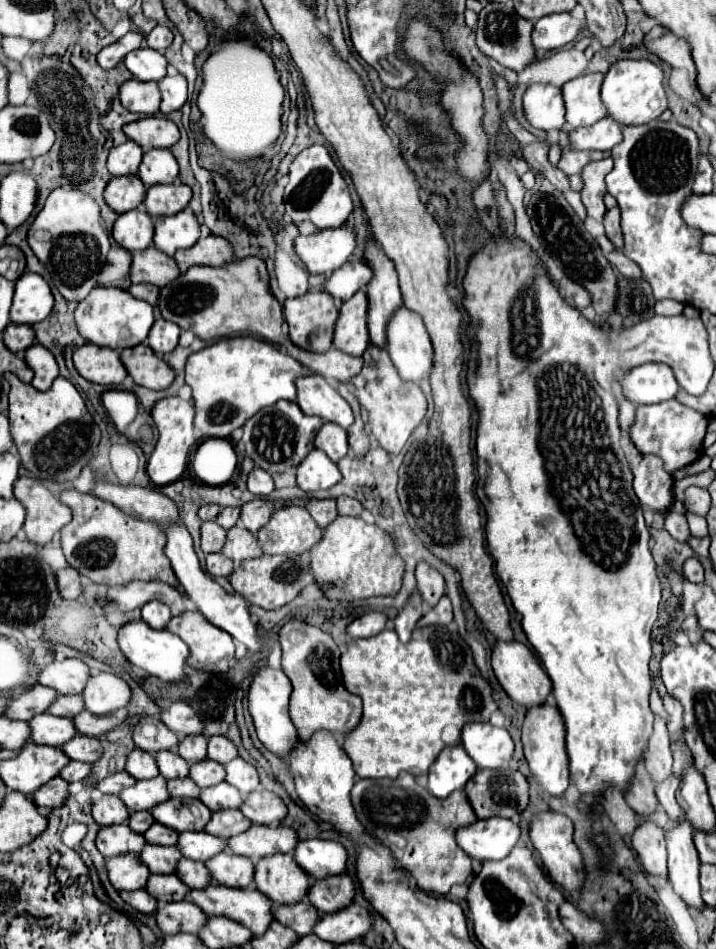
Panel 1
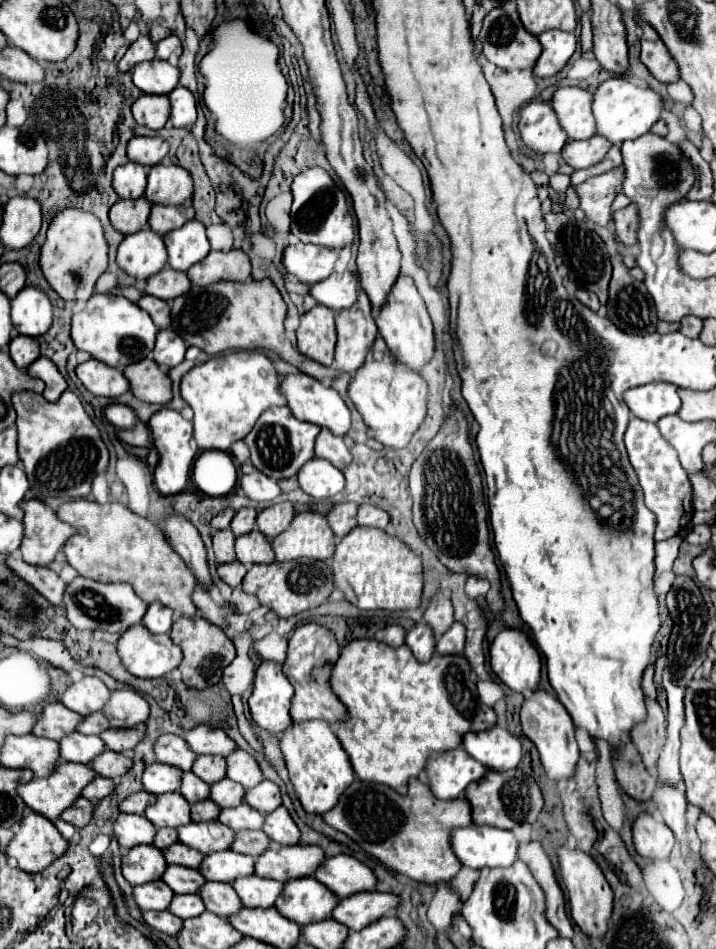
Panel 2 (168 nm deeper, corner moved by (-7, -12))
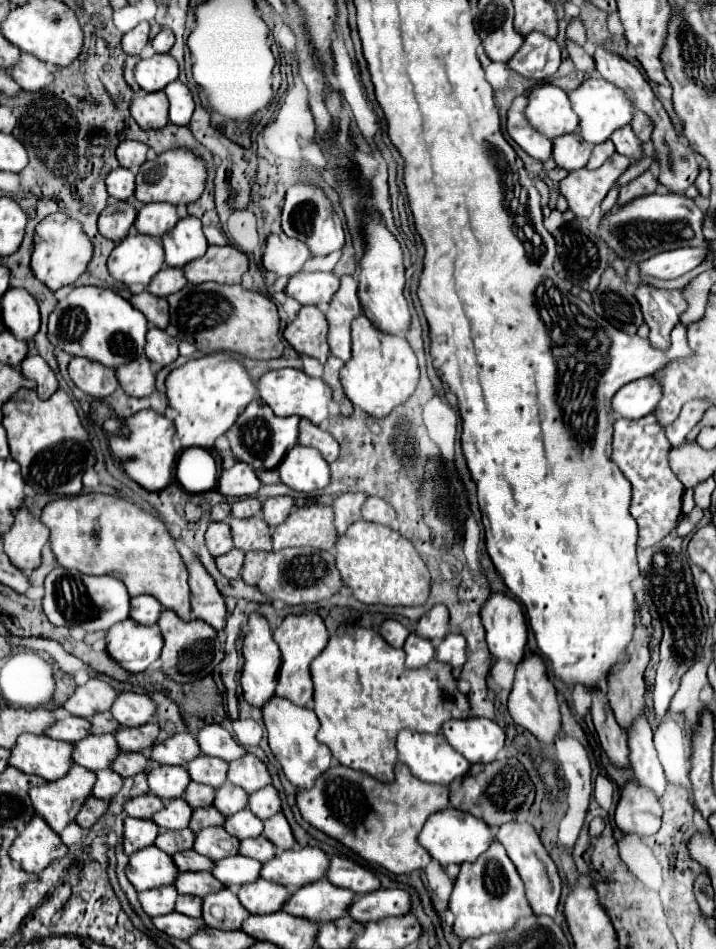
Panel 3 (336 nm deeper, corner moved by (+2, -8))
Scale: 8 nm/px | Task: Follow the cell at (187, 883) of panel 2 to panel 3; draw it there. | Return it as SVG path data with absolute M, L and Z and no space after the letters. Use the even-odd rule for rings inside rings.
M206 871L200 873L178 873L174 879L174 889L178 893L186 893L186 895L196 895L196 897L204 897L212 891L218 891L220 887L224 887L222 883L218 883L218 879L212 879L212 875L208 875Z

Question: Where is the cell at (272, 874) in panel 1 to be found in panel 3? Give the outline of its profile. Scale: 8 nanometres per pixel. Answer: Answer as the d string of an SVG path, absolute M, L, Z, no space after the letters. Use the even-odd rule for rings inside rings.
M322 877L294 891L288 903L282 905L282 911L312 923L322 923L342 917L346 913L344 907L348 907L352 899L352 891L340 891L340 887L332 887L332 883Z

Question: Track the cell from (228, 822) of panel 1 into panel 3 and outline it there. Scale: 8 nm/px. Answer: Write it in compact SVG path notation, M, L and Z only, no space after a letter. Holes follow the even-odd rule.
M262 835L260 837L248 837L248 839L240 841L240 855L252 857L260 863L266 863L268 859L272 859L272 855L276 855L276 847Z

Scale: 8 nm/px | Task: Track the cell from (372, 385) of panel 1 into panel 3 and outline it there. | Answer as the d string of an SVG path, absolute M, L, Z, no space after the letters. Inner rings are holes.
M364 315L352 323L352 359L342 367L340 381L346 397L354 407L362 409L374 419L384 419L396 407L408 401L408 397L418 387L418 379L418 361L404 337L384 335L382 331L376 331Z

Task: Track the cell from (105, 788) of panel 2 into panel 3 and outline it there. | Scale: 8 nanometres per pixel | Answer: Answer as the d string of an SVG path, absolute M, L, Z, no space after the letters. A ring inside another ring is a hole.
M102 769L96 771L96 783L92 787L92 795L108 801L116 791L120 791L120 787L122 787L122 777L110 769Z

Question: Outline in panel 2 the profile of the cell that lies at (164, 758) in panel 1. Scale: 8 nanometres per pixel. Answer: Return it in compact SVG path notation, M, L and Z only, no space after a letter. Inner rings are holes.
M183 773L179 793L181 793L189 803L197 803L197 799L207 799L207 797L209 797L209 785L207 785L205 781L201 781L201 779L199 779L197 775L193 775L193 773Z

